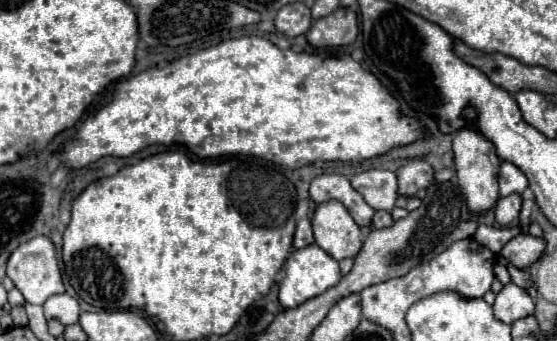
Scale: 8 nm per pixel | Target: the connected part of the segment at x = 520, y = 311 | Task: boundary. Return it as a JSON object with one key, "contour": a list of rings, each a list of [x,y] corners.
{"contour":[[[513,282],[503,286],[503,290],[497,294],[493,304],[495,318],[505,324],[513,324],[515,320],[533,314],[533,310],[535,310],[535,304],[527,294],[527,290],[515,286]]]}

